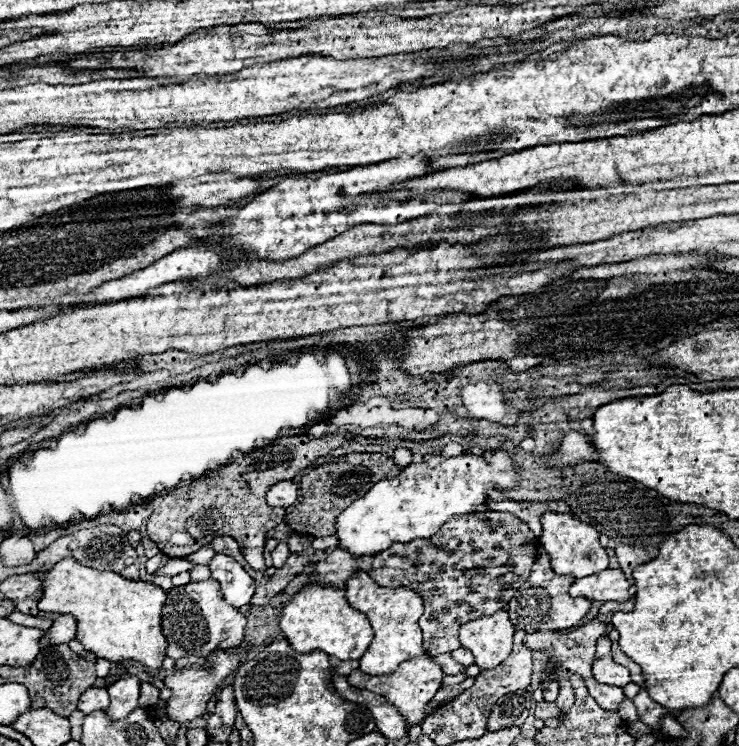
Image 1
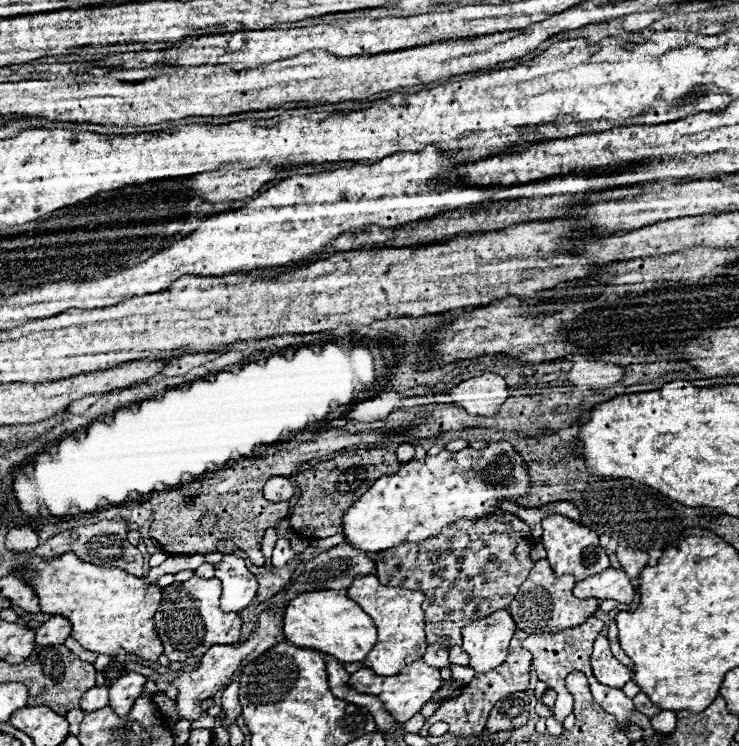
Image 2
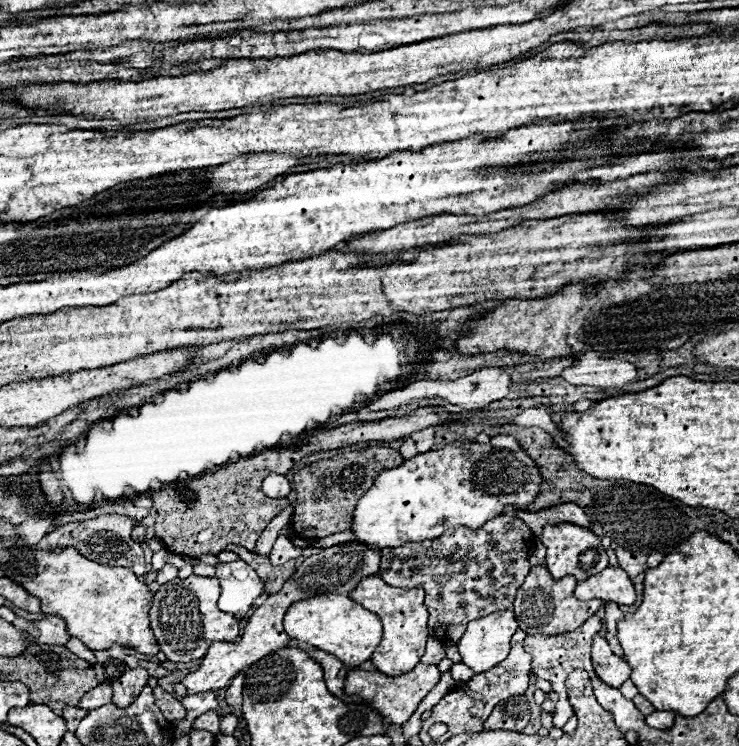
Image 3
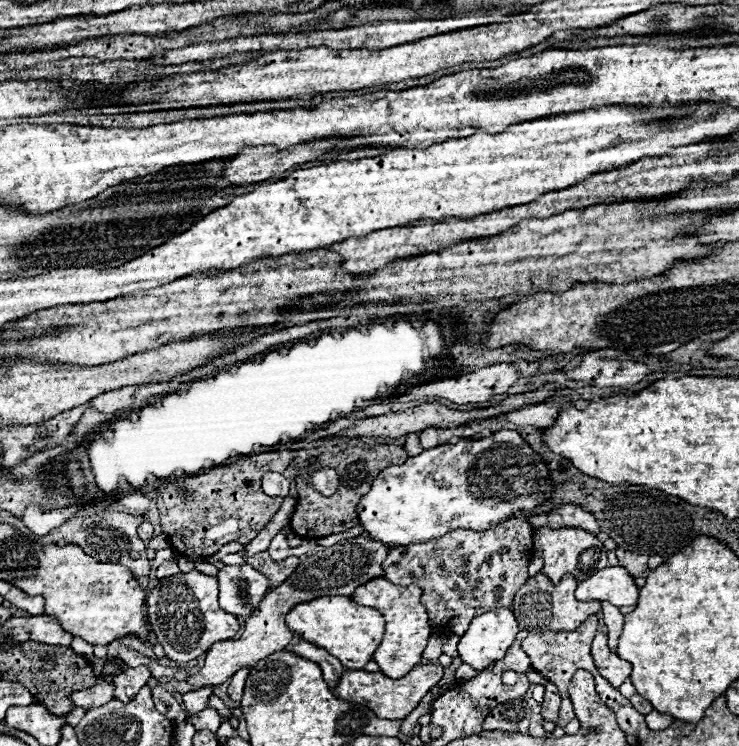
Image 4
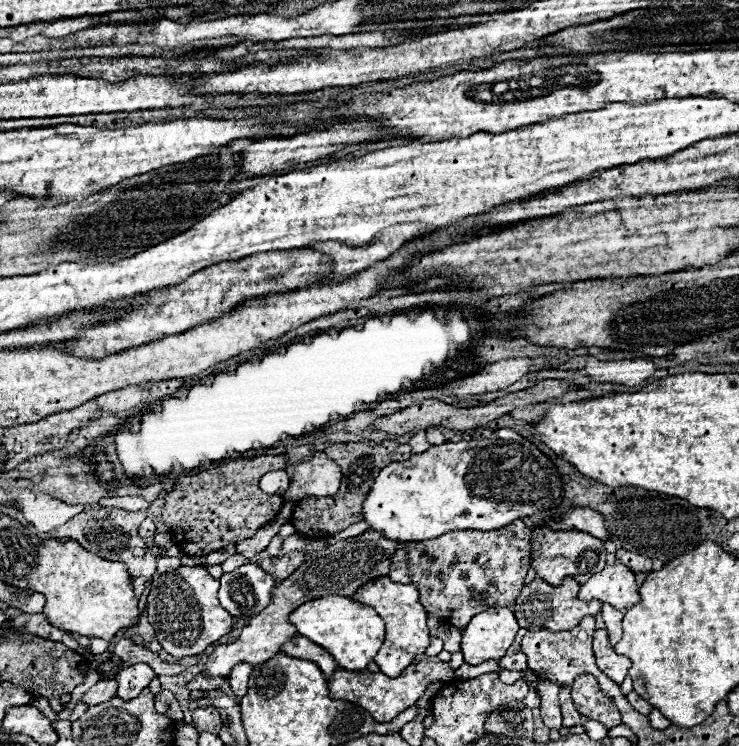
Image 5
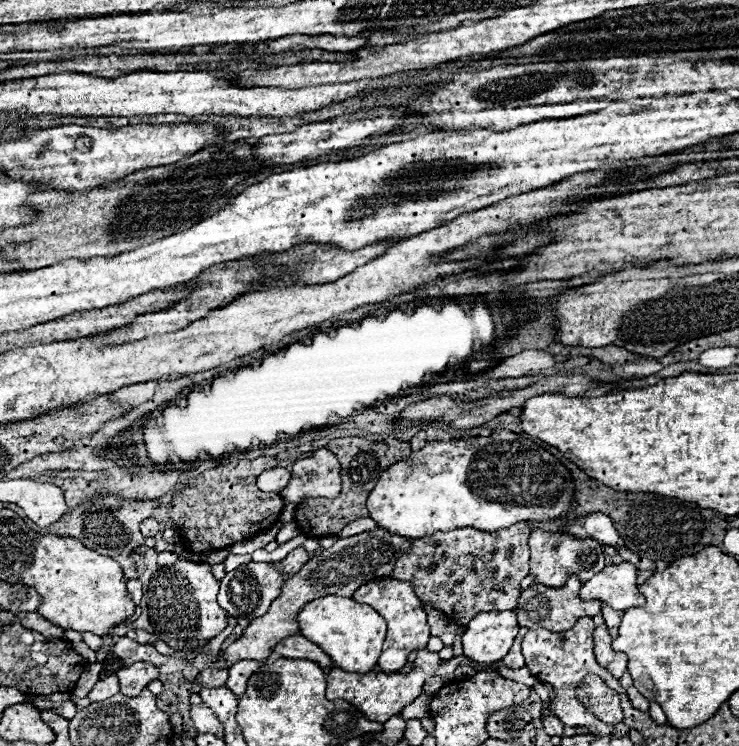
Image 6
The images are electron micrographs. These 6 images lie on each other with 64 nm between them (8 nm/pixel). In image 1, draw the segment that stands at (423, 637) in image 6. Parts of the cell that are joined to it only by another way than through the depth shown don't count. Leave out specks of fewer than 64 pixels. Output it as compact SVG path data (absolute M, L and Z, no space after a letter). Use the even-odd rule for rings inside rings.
M356 572L346 580L346 600L352 608L368 616L374 628L374 640L368 652L360 658L360 670L366 674L388 674L400 662L426 654L422 646L422 630L418 620L422 616L422 598L410 588L382 588L366 572Z

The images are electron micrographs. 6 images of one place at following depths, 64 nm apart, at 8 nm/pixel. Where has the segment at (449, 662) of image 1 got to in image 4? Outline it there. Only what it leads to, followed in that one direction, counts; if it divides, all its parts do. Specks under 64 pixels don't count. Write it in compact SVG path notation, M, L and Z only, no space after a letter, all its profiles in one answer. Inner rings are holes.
M430 636L428 646L424 650L424 660L438 660L442 654L442 642L436 636Z

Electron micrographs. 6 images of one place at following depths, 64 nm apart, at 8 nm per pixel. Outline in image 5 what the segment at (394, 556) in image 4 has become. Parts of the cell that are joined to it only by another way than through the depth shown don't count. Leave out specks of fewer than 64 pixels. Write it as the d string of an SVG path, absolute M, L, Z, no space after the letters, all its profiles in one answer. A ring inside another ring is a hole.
M514 520L506 528L496 528L492 532L452 530L432 540L406 542L390 556L388 578L398 584L414 584L420 590L420 604L426 608L430 616L442 618L458 630L464 630L468 626L468 620L472 620L476 612L484 612L488 608L514 606L514 600L520 594L526 572L530 568L530 536L530 526L522 520Z

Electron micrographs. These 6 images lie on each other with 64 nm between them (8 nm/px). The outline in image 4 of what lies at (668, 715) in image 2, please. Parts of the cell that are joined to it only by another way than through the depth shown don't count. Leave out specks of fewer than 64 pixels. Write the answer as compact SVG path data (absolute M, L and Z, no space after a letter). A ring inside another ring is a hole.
M656 710L646 716L646 724L648 724L650 730L664 730L664 728L668 728L672 724L672 720L674 720L672 716L662 714L662 712L656 712Z

